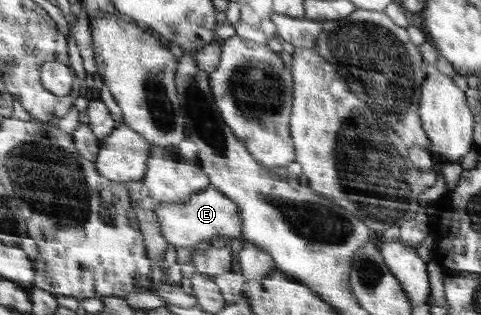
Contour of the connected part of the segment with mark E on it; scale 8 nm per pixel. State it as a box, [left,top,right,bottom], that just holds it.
[155,187,243,250]

